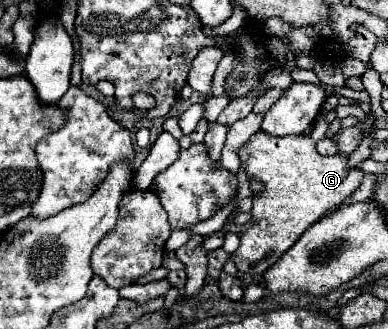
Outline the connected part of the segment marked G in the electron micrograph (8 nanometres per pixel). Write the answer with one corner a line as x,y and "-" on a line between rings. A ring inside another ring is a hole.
255,133
239,151
249,177
265,183
265,191
253,199
253,227
241,233
241,245
231,255
245,275
263,275
295,241
325,213
345,203
363,181
361,165
349,167
347,155
321,155
309,135
271,137

